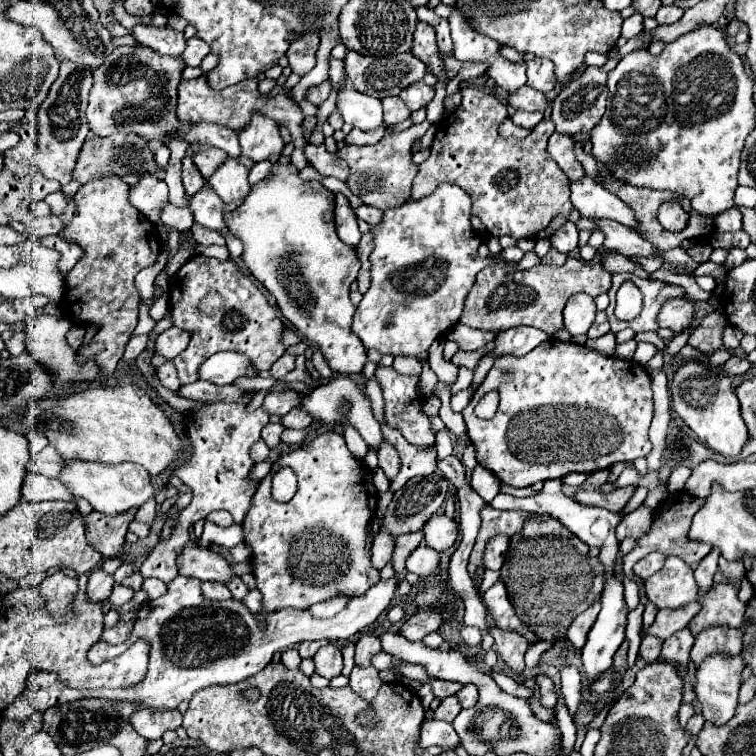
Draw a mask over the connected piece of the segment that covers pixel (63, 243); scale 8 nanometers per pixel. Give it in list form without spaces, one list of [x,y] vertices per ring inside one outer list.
[[[43,237],[41,243],[43,243],[45,247],[55,249],[55,251],[61,255],[61,257],[59,257],[59,265],[57,265],[61,279],[65,279],[67,271],[73,269],[75,261],[79,261],[79,259],[83,257],[83,249],[77,247],[77,243],[71,243],[71,241],[67,241],[67,239],[63,239],[63,237]]]

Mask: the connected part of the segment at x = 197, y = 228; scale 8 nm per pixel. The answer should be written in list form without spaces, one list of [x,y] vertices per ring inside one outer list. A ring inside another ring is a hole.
[[[193,223],[191,235],[193,235],[195,243],[201,243],[201,245],[225,245],[225,239],[217,231],[211,231],[199,223]]]

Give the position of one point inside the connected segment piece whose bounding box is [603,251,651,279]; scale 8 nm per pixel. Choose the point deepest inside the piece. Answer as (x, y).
(616, 263)

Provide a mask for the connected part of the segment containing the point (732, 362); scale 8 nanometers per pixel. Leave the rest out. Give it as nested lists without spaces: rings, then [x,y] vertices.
[[[733,355],[725,365],[723,365],[723,371],[727,375],[743,375],[753,363],[749,363],[745,357],[739,357],[739,355]]]

